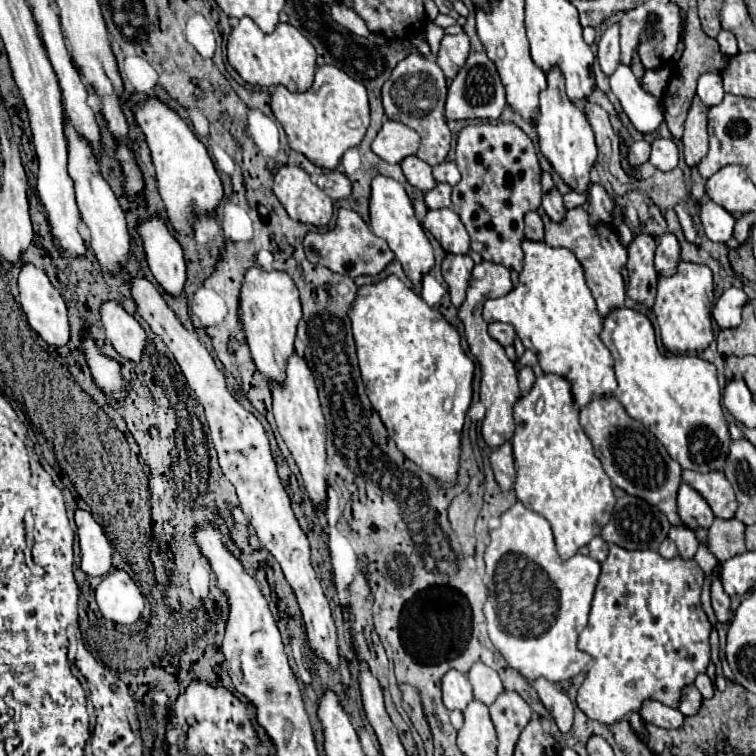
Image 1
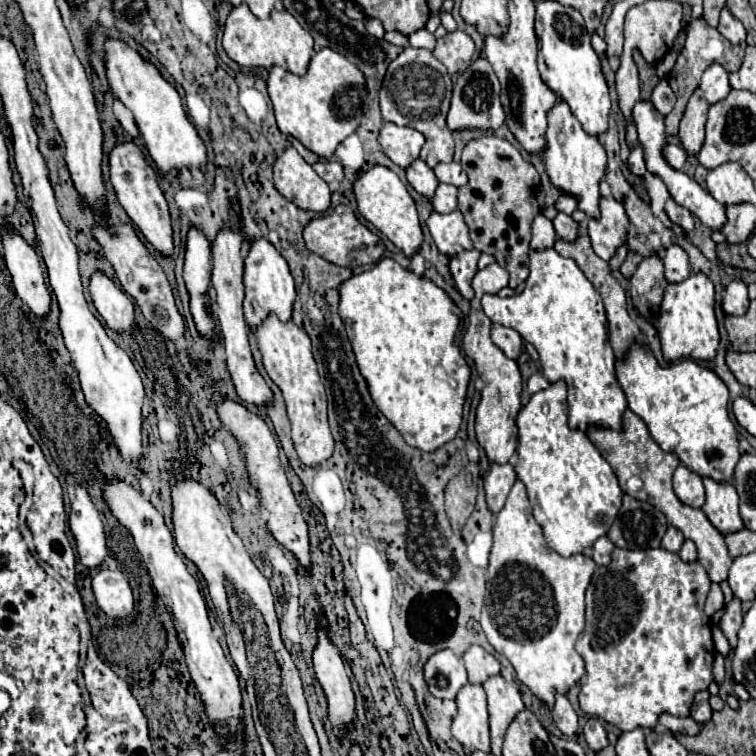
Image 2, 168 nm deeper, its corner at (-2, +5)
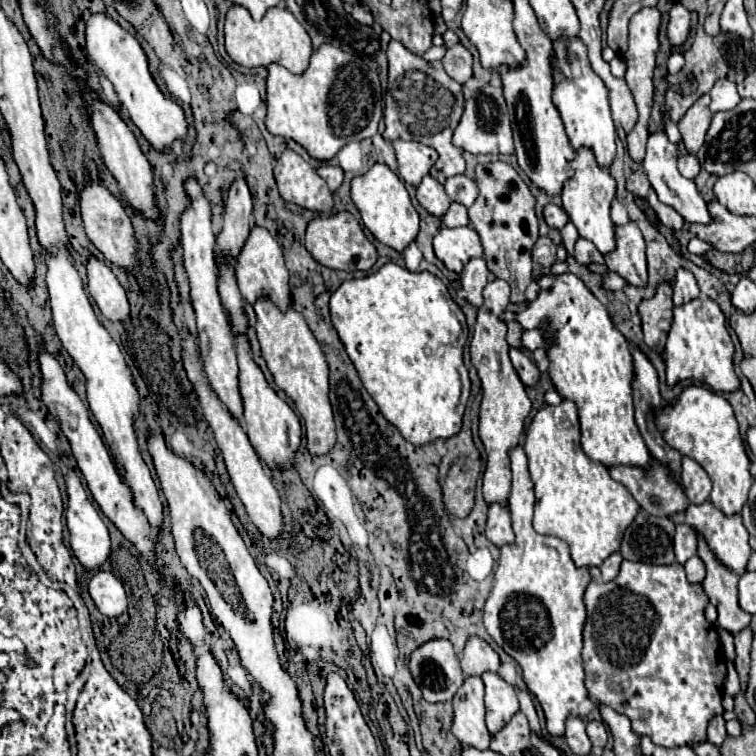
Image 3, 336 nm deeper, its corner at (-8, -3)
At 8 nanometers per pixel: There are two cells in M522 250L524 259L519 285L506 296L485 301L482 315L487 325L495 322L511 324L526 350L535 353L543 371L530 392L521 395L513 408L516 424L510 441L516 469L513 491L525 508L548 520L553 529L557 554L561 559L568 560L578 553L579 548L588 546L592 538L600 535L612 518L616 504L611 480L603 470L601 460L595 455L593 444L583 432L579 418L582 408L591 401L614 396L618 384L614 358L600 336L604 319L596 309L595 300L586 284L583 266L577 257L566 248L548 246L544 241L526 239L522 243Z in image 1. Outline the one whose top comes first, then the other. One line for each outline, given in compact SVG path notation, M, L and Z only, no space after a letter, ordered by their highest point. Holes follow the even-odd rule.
M544 241L522 243L523 267L519 285L509 294L489 299L483 305L488 324L511 324L526 350L535 353L545 374L557 374L571 384L573 407L581 411L596 398L610 398L617 390L614 358L601 340L604 319L596 309L586 284L583 266L566 248L548 246Z
M543 373L537 377L530 392L521 395L513 408L516 424L513 439L510 441L516 469L513 491L525 508L548 520L553 529L557 554L563 560L572 558L578 553L579 548L588 546L592 538L600 535L601 530L612 518L616 504L611 480L603 470L601 460L595 455L593 444L583 432L579 418L580 411L573 407L571 384L557 374Z

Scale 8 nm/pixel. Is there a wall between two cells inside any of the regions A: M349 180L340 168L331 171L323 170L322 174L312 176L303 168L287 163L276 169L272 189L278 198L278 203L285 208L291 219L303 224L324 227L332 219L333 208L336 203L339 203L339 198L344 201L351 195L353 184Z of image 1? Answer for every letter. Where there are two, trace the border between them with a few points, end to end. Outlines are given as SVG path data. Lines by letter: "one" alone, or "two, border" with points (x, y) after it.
A: two, border (314, 176), (314, 181), (336, 202)

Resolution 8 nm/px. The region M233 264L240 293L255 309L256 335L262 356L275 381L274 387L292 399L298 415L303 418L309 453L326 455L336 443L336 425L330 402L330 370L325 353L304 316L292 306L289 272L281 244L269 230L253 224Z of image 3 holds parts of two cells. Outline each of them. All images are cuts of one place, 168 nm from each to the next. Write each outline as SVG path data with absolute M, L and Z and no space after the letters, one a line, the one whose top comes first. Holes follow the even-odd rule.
M253 224L233 264L237 285L245 301L254 304L259 297L269 296L279 309L287 310L292 306L289 272L284 263L282 247L269 230Z
M263 296L255 301L253 307L257 316L255 329L262 356L275 381L274 387L292 399L298 415L305 422L306 449L316 456L330 453L336 443L336 425L330 402L330 370L321 345L302 313L293 306L282 310L269 296Z

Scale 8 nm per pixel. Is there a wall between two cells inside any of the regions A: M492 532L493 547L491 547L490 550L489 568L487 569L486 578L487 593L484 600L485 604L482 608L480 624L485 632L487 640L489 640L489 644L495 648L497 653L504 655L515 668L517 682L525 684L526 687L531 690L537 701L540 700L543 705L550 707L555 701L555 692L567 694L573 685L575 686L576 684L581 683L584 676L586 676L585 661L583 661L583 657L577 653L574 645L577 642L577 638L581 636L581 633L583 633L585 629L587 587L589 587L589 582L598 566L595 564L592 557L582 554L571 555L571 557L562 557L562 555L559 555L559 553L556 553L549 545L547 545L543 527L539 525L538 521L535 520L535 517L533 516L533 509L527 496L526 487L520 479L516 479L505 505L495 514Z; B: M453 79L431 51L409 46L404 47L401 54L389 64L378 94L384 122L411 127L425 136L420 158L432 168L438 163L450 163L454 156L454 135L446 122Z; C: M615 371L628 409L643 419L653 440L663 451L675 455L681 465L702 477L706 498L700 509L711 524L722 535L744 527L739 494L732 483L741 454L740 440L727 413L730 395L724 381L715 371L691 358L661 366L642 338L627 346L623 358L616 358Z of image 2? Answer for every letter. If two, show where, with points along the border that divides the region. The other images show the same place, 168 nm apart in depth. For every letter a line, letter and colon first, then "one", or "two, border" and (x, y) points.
A: one
B: one
C: two, border (702, 477), (710, 476), (717, 480), (729, 480), (731, 482)

